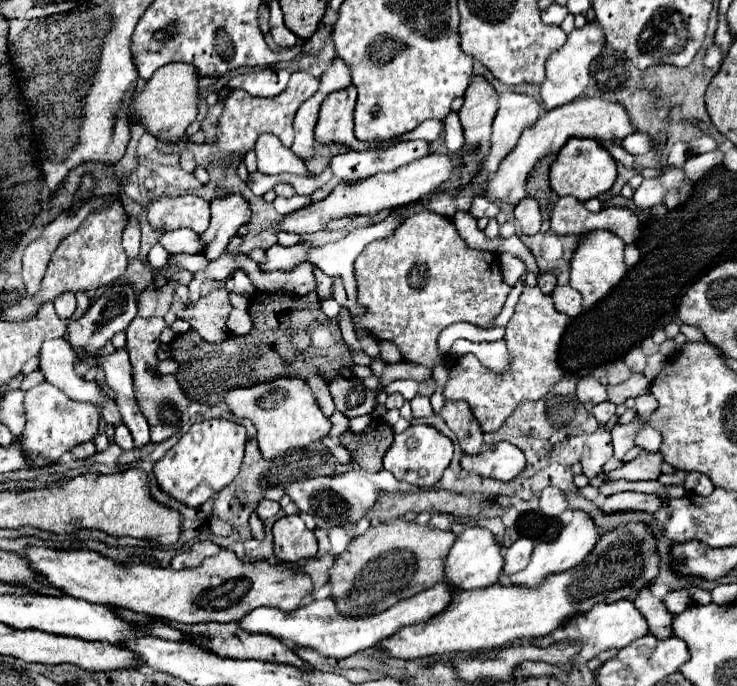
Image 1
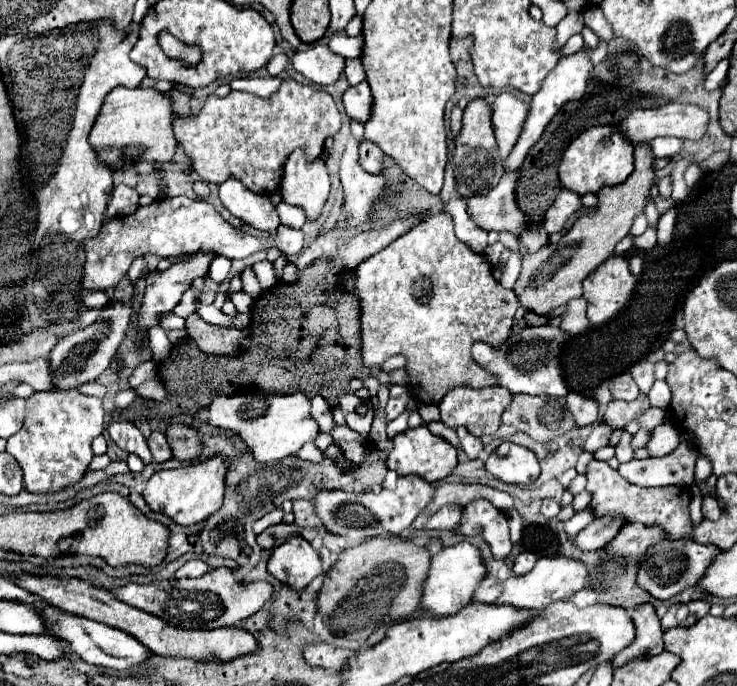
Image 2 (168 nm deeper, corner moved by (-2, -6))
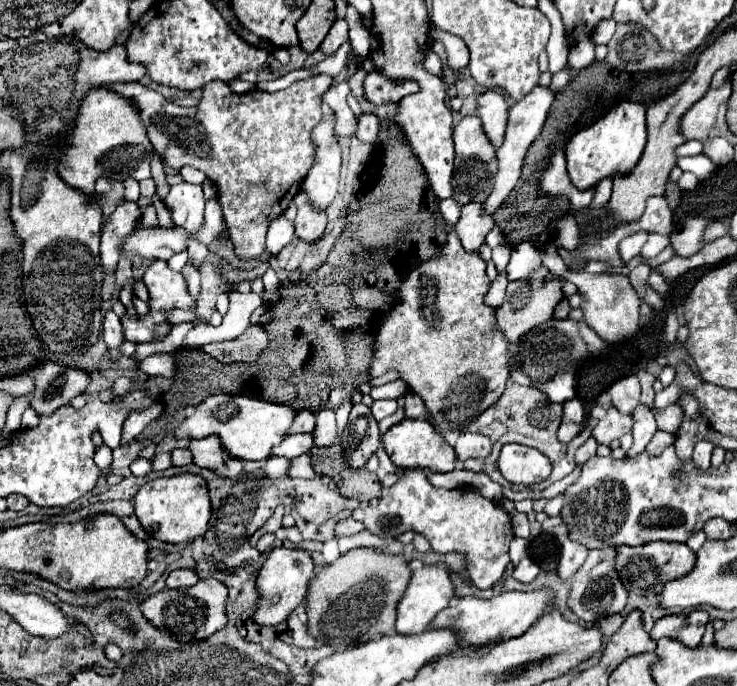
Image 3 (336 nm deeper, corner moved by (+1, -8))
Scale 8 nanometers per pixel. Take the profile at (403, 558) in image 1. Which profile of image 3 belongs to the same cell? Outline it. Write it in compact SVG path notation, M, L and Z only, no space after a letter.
M356 548L318 572L308 588L308 632L328 644L368 642L392 634L396 606L412 578L412 568L402 554L386 554L376 548Z

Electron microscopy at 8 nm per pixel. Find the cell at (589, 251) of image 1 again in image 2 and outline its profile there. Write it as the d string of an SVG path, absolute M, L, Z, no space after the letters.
M625 256L607 258L583 282L583 298L587 300L587 318L593 326L615 318L631 300L637 280L629 272Z

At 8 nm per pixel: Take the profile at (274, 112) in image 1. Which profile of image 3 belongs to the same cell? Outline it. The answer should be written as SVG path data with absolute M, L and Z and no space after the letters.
M319 74L294 82L288 90L252 90L236 94L220 80L204 86L204 96L194 116L168 118L168 98L140 82L106 86L132 98L144 116L154 150L176 170L184 164L202 170L218 186L226 228L234 248L244 258L260 258L266 248L266 230L272 218L286 210L288 200L298 194L302 180L314 164L314 142L310 134L322 122L322 94L333 78Z

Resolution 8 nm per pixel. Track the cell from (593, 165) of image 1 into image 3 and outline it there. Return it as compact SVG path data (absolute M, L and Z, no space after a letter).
M622 102L590 128L574 134L566 146L568 176L578 190L594 188L604 178L628 174L640 160L646 144L646 108L638 102Z

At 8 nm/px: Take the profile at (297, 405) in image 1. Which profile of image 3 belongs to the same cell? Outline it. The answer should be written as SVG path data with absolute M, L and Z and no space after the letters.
M216 394L208 396L200 406L196 406L196 412L178 426L176 438L206 438L210 434L218 434L230 456L242 460L264 460L270 456L272 448L288 436L296 414L298 412L286 404L266 402L250 396Z

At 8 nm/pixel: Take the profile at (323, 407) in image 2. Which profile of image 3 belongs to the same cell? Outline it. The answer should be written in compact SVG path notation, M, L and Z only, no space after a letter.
M300 410L292 428L290 428L290 434L300 434L300 432L314 432L316 428L316 414L312 410Z

